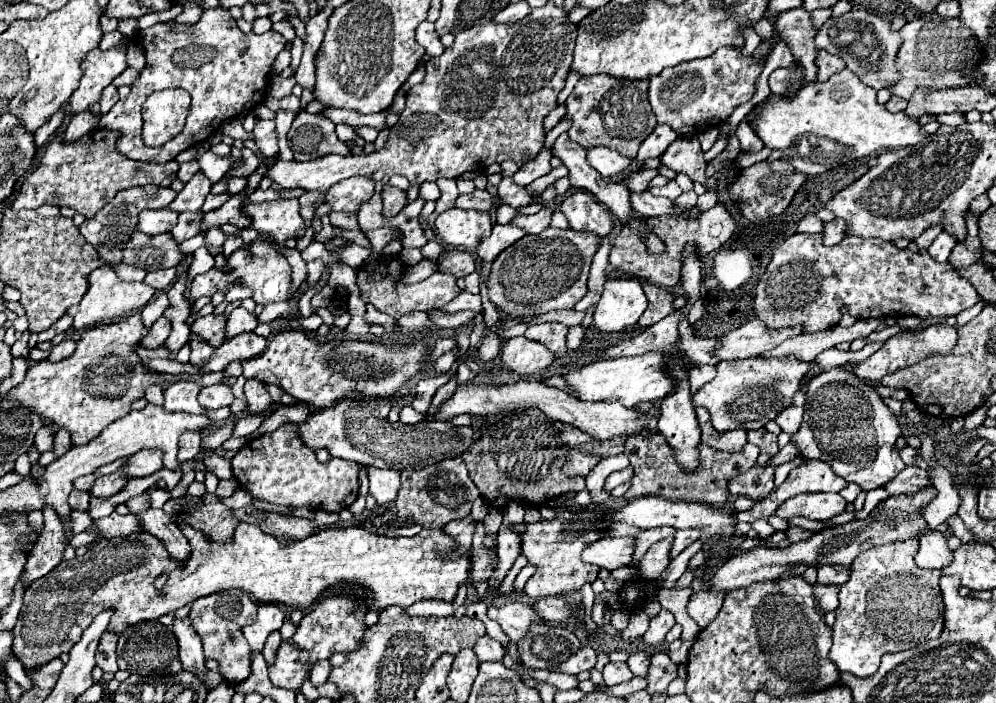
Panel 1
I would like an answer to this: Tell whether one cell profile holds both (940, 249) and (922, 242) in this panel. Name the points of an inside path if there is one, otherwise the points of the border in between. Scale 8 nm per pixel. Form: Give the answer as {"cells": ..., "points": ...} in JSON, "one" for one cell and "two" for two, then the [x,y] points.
{"cells":"two","points":[[927,249],[929,249],[929,246],[933,243],[933,240],[935,240],[935,238],[940,233],[943,233],[945,231]]}

